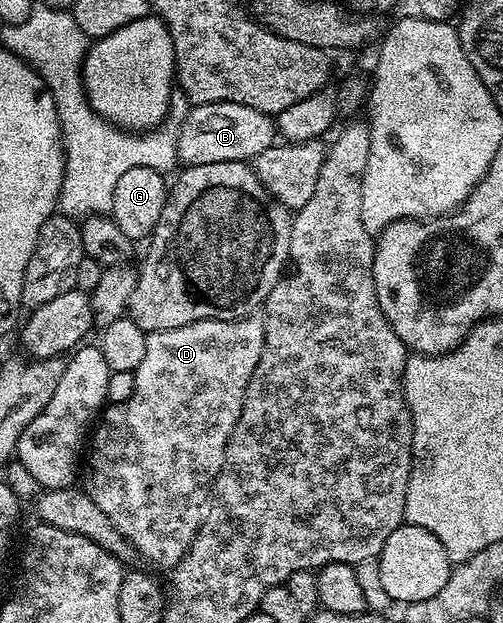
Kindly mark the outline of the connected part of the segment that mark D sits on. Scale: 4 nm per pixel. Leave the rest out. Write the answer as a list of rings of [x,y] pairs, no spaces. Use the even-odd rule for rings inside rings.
[[[258,314],[249,315],[246,319],[234,319],[233,321],[221,321],[220,319],[206,319],[189,325],[181,325],[177,329],[165,329],[164,331],[152,331],[145,341],[145,357],[141,365],[135,370],[135,384],[133,385],[133,397],[129,397],[127,403],[113,403],[104,406],[101,418],[94,428],[89,439],[89,447],[92,447],[91,460],[86,460],[85,475],[87,471],[87,483],[85,490],[89,497],[93,497],[93,505],[117,525],[117,529],[137,549],[140,560],[152,563],[155,567],[167,567],[173,569],[185,557],[185,553],[191,548],[191,542],[197,537],[199,526],[203,524],[205,508],[211,497],[211,486],[215,483],[217,473],[225,461],[225,449],[229,445],[229,437],[241,417],[243,398],[247,392],[249,381],[253,377],[253,369],[257,369],[257,361],[261,361],[261,349],[263,348],[263,321]]]

